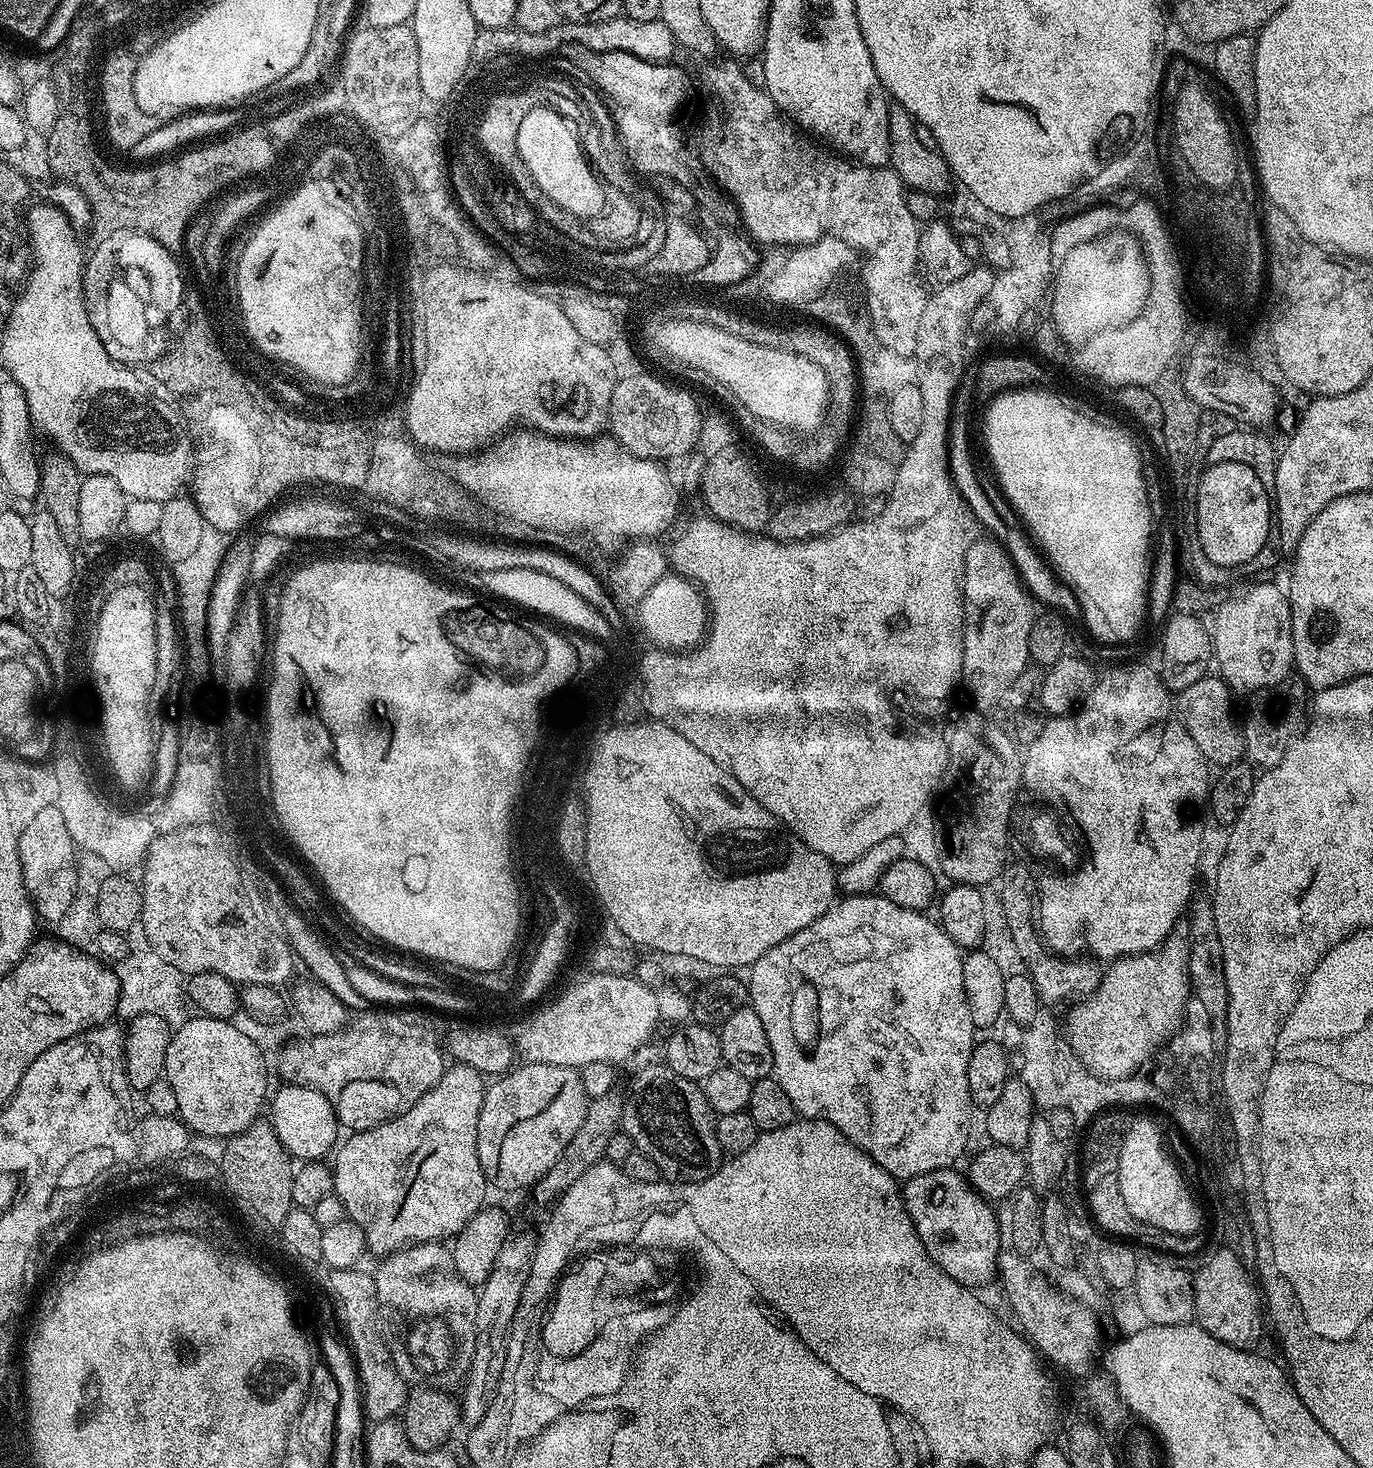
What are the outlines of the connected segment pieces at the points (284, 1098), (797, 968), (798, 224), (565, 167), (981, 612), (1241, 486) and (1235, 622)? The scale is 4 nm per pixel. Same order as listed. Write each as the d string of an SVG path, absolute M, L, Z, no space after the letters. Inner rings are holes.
M285 1083L284 1088L275 1089L270 1100L272 1117L270 1123L274 1134L278 1134L278 1142L287 1150L289 1156L300 1162L320 1162L324 1155L331 1153L337 1147L336 1132L338 1121L336 1111L332 1109L332 1102L313 1088ZM276 1096L276 1097L275 1097Z
M879 894L845 895L837 899L832 908L826 910L826 914L822 914L822 918L818 918L810 927L798 930L798 934L786 938L786 942L778 942L778 946L766 950L762 958L750 965L749 976L746 976L750 1006L762 1021L766 1038L770 1041L770 1050L774 1054L774 1078L782 1090L786 1090L790 1102L794 1102L797 1113L810 1120L830 1122L830 1126L837 1128L849 1142L861 1148L898 1182L918 1178L918 1174L953 1167L957 1163L955 1160L968 1148L974 1111L968 1071L978 1030L970 1018L970 1006L966 1006L966 986L962 986L963 961L962 949L928 914L906 910L906 906L897 906L895 902L890 902L890 898Z
M724 59L728 60L720 60L717 64L708 64L704 68L704 92L708 95L708 105L704 108L704 121L700 124L702 134L698 157L716 184L727 184L728 188L731 188L732 192L736 194L736 199L740 202L740 207L743 208L744 216L747 216L747 225L751 225L752 232L755 232L756 236L760 236L762 240L770 241L812 240L820 233L829 231L847 237L848 240L852 240L852 243L868 244L868 246L876 244L878 240L914 240L914 236L920 236L921 225L914 218L914 214L910 214L910 209L906 207L906 198L904 197L906 185L900 181L900 175L892 167L870 168L867 164L853 162L851 159L813 142L785 119L763 87L754 85L750 79L746 78L746 74L741 71L741 65L735 59Z
M547 107L530 110L530 114L522 118L522 126L518 126L518 146L514 152L516 156L520 155L525 170L540 187L539 195L545 201L553 200L561 213L569 212L587 218L601 215L606 205L605 185L584 155L577 129L564 121L560 110Z
M984 538L988 540L973 539L966 550L966 558L964 559L964 585L966 586L966 607L967 613L964 619L964 653L962 654L962 684L963 687L968 687L968 692L972 695L972 700L979 711L988 714L991 713L991 708L994 710L1000 708L1000 699L1006 690L1017 679L1018 674L1022 674L1024 668L1029 667L1030 661L1028 656L1028 647L1030 646L1030 628L1033 626L1038 615L1037 605L1034 603L1034 597L1027 588L1024 587L1024 581L1020 578L1020 572L1016 569L1016 564L1012 561L1012 556L1008 549L995 538Z
M1218 461L1208 464L1205 472L1195 481L1194 511L1196 510L1196 536L1202 542L1202 552L1211 557L1211 563L1248 564L1264 551L1270 533L1274 528L1274 500L1258 474L1242 462Z
M1258 582L1257 590L1247 599L1230 602L1225 599L1216 612L1216 621L1210 624L1214 664L1218 675L1233 693L1255 694L1271 690L1289 679L1288 671L1294 668L1294 638L1292 637L1292 605L1288 603L1285 589L1276 584Z

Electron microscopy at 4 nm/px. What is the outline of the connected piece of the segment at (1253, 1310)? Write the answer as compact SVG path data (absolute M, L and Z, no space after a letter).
M1221 1252L1208 1264L1208 1268L1199 1265L1195 1269L1192 1285L1194 1286L1194 1306L1196 1307L1195 1323L1218 1338L1218 1342L1226 1342L1232 1348L1252 1350L1264 1336L1266 1324L1260 1319L1260 1308L1256 1308L1256 1292L1252 1292L1252 1284L1248 1284L1248 1276L1244 1276L1244 1268Z

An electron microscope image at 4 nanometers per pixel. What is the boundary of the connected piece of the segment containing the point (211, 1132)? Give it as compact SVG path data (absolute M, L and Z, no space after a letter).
M197 1015L196 1020L188 1020L181 1028L177 1027L172 1033L172 1041L166 1050L166 1066L164 1067L163 1079L170 1082L170 1086L174 1090L175 1096L178 1097L178 1115L184 1121L186 1127L193 1133L201 1132L204 1136L220 1136L219 1138L227 1138L229 1136L237 1136L242 1130L246 1130L251 1124L257 1123L260 1107L265 1107L266 1101L270 1096L270 1088L268 1092L268 1064L264 1061L264 1056L260 1053L260 1048L243 1032L240 1028L235 1028L235 1023L226 1020L215 1020L209 1016Z

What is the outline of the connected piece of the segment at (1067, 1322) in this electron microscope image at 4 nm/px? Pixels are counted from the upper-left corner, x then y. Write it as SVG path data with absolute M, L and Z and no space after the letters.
M1013 1250L1000 1253L998 1284L999 1280L1004 1287L1004 1296L1016 1315L1015 1323L1019 1331L1027 1337L1037 1353L1049 1365L1057 1364L1062 1371L1072 1376L1086 1375L1092 1368L1096 1351L1097 1356L1101 1351L1100 1324L1093 1311L1057 1291L1046 1277L1035 1274L1029 1263Z

